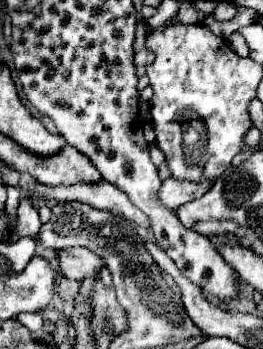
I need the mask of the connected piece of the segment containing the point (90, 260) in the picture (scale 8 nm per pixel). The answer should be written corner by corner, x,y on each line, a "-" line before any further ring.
65,248
55,250
53,258
57,260
57,270
71,280
83,280
97,276
97,272
103,268
103,260
93,254
87,248

